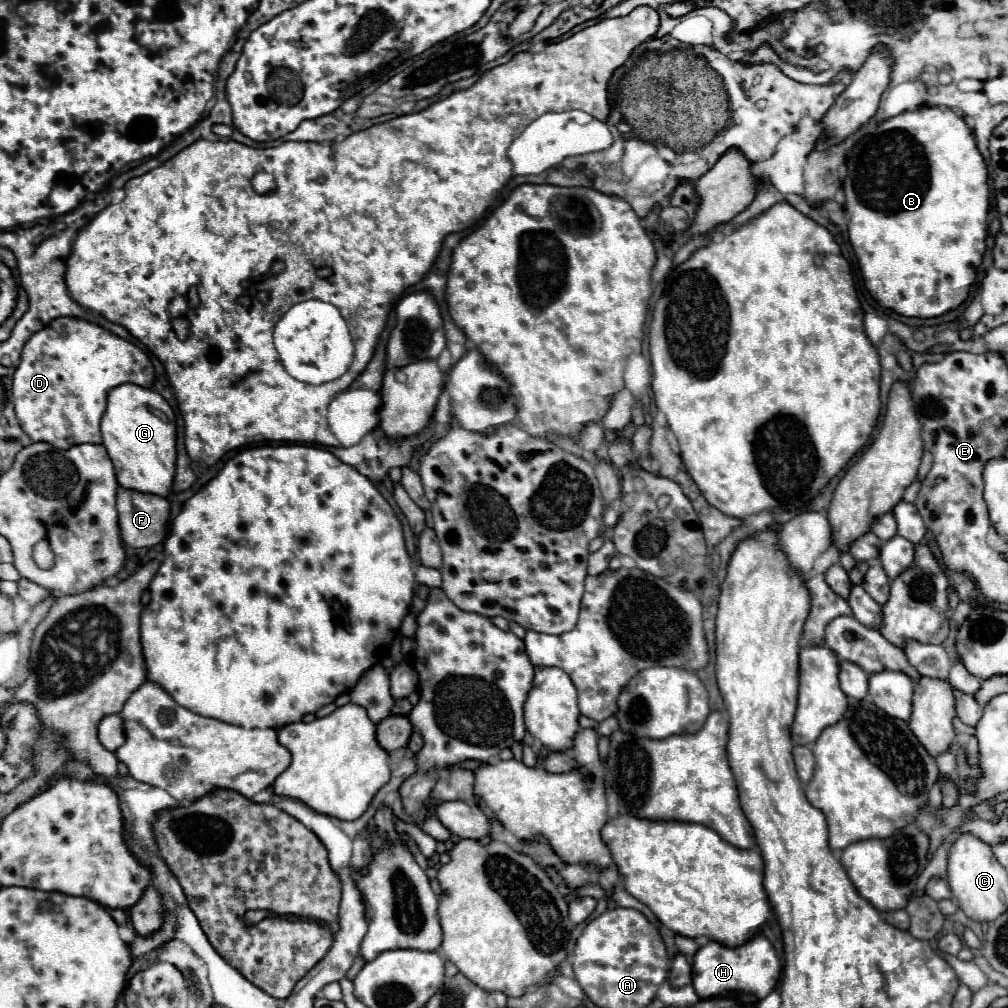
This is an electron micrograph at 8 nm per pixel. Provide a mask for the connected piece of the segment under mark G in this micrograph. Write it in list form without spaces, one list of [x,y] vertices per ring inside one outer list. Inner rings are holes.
[[[132,383],[114,387],[102,417],[102,439],[124,489],[168,497],[176,471],[176,423],[174,411],[162,395]]]

